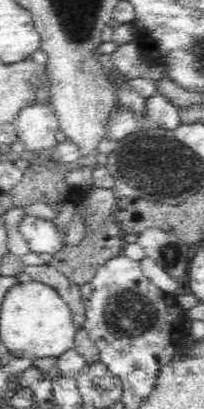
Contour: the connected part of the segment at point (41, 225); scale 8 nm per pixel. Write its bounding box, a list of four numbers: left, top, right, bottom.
[20,215,65,253]

